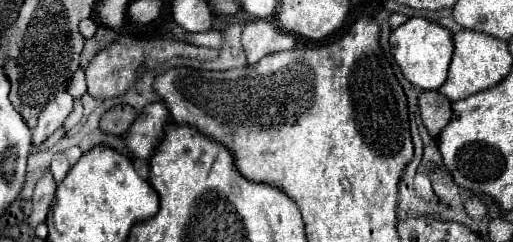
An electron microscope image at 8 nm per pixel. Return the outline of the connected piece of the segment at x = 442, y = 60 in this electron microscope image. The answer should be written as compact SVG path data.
M412 17L404 25L400 25L398 29L392 31L390 49L398 61L404 77L412 85L416 85L420 89L438 89L446 81L450 57L454 51L452 33L446 27L432 23L428 19L422 19L422 17Z

